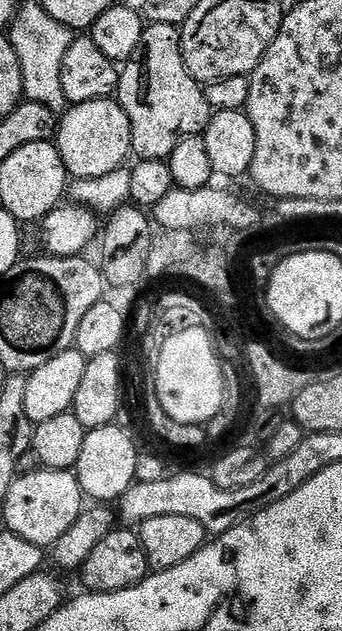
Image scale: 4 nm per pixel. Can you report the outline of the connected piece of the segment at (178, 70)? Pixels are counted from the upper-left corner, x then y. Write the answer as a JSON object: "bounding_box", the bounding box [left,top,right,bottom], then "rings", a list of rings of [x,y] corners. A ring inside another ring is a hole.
{"bounding_box":[118,23,214,160],"rings":[[[148,23],[142,41],[120,72],[118,101],[130,117],[132,155],[143,159],[167,160],[189,135],[203,136],[214,114],[206,101],[204,87],[186,69],[180,48],[180,31],[174,25]]]}

